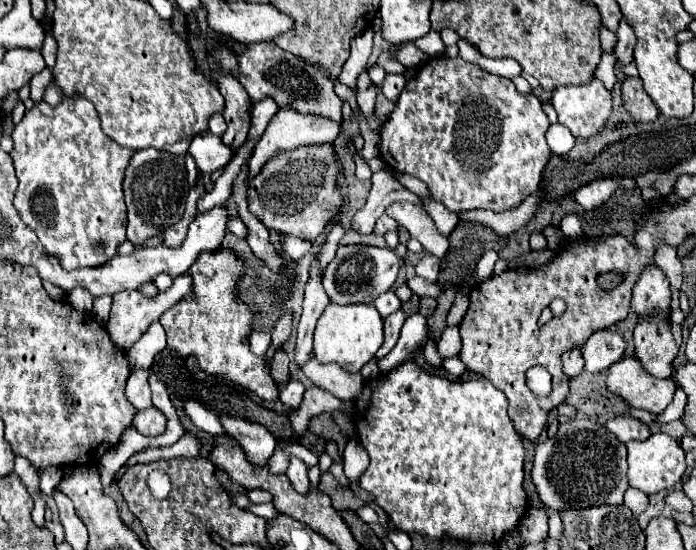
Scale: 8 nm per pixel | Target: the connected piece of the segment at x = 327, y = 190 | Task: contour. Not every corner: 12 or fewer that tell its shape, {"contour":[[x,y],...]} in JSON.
{"contour":[[332,144],[274,156],[248,188],[270,230],[316,242],[340,206]]}

